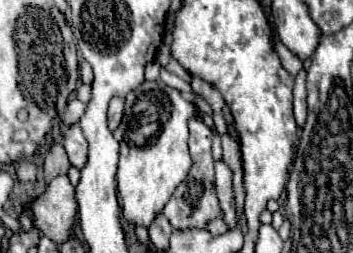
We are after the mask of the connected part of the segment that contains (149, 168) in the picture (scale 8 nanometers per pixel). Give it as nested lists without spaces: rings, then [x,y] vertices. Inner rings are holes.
[[[143,82],[133,94],[127,96],[125,102],[125,114],[145,114],[145,112],[157,112],[159,130],[157,134],[147,140],[143,146],[129,144],[125,140],[127,130],[127,118],[125,122],[113,132],[115,138],[121,144],[121,158],[119,158],[119,170],[117,170],[117,184],[119,184],[119,198],[121,198],[121,210],[125,220],[141,226],[149,226],[153,218],[163,210],[163,206],[173,196],[175,188],[187,178],[191,170],[191,156],[187,150],[189,140],[189,120],[199,114],[199,106],[195,102],[189,102],[181,96],[179,90],[169,88],[165,82]]]

